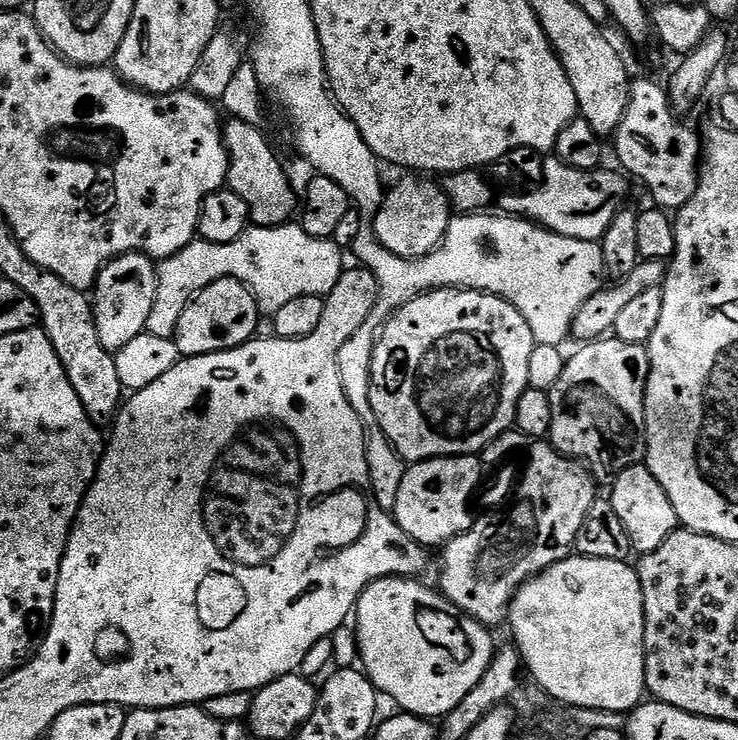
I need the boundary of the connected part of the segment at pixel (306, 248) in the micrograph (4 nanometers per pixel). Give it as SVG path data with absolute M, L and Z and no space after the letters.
M296 222L278 224L274 228L252 226L229 244L212 244L209 240L193 238L182 251L176 252L166 260L159 261L156 269L156 303L152 306L147 331L153 336L171 337L176 331L172 307L175 304L183 306L189 303L192 297L203 290L207 284L221 280L223 276L230 276L233 280L241 281L248 286L257 283L256 288L254 287L255 295L261 301L262 299L273 300L273 305L276 306L290 302L299 296L327 297L328 293L334 290L341 272L345 271L344 256L345 253L338 250L331 239L306 234Z

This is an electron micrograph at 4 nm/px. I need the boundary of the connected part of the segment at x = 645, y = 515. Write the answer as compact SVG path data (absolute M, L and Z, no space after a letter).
M643 463L631 464L626 470L622 470L611 481L612 493L610 499L614 506L614 514L626 526L626 534L630 534L632 551L636 554L653 552L670 538L672 532L677 531L678 521L676 511L658 478L650 474L650 470Z

